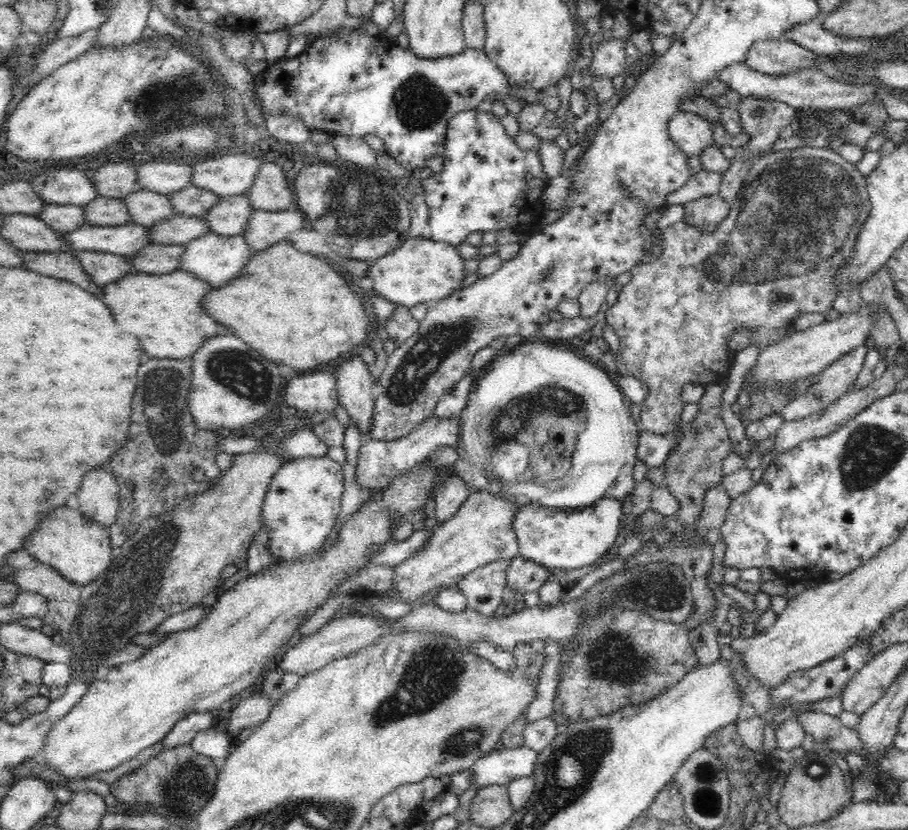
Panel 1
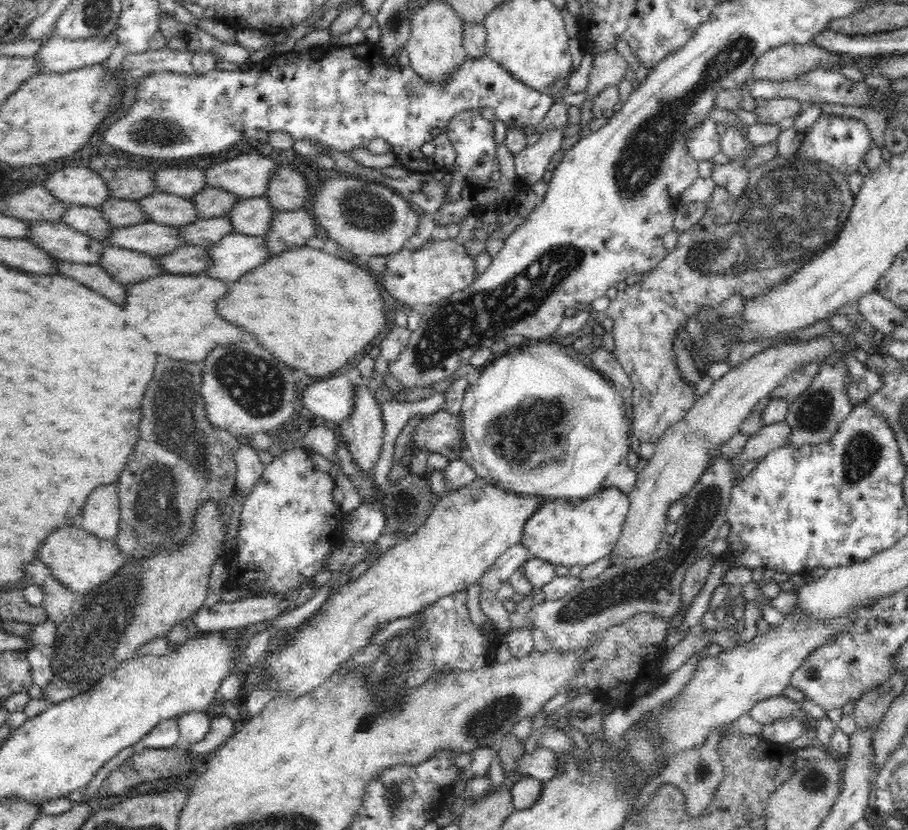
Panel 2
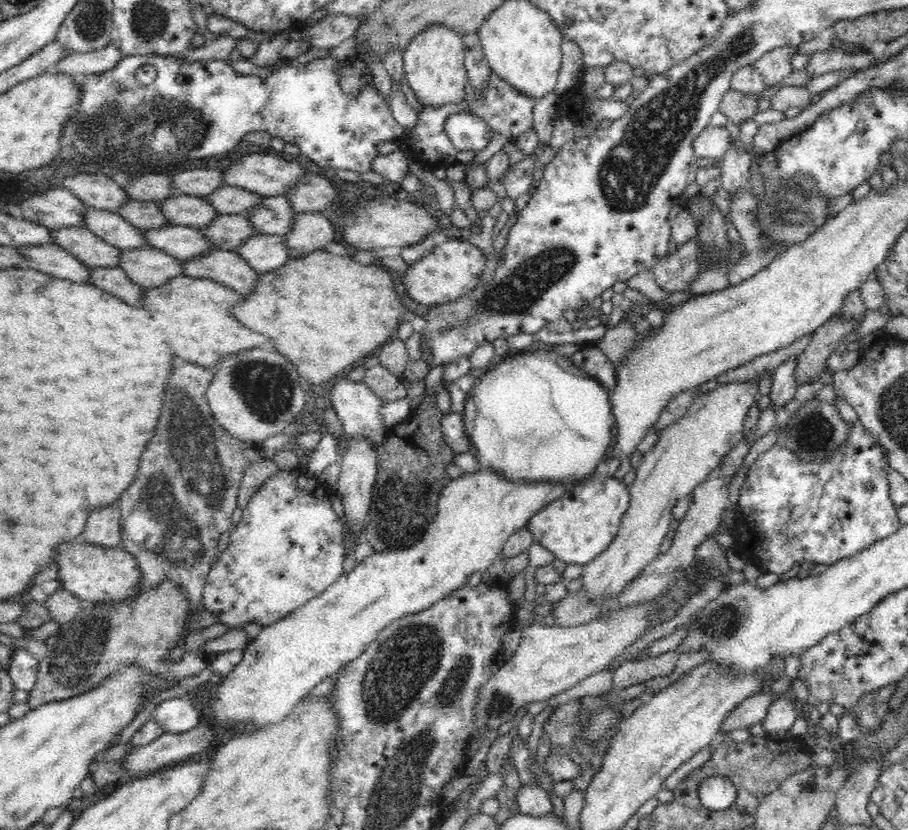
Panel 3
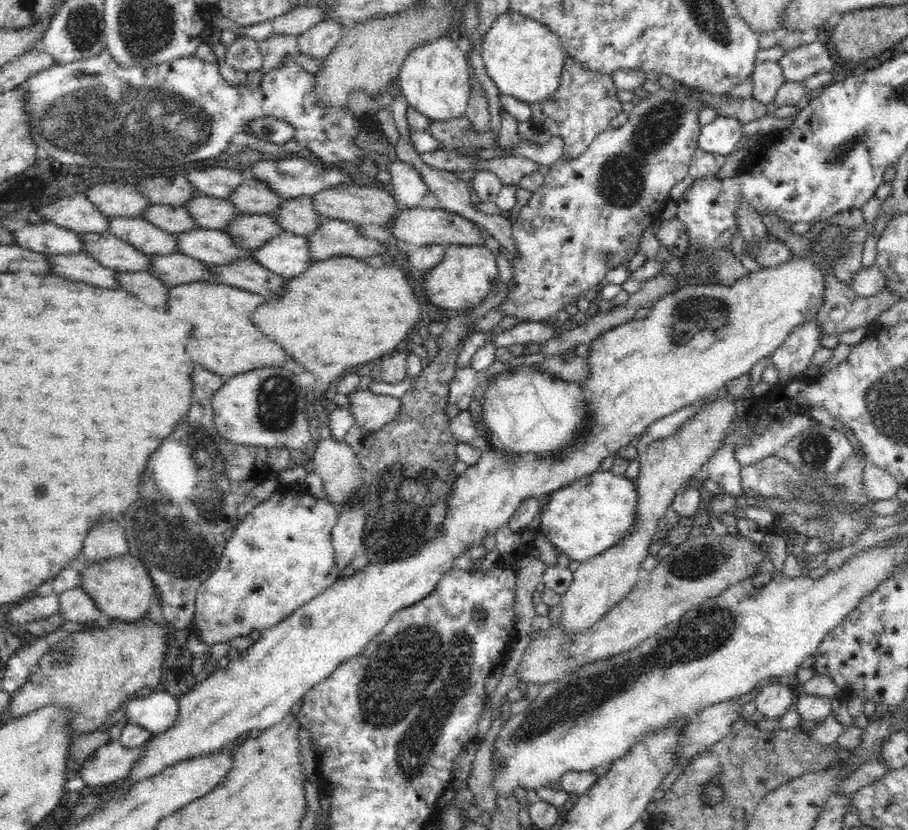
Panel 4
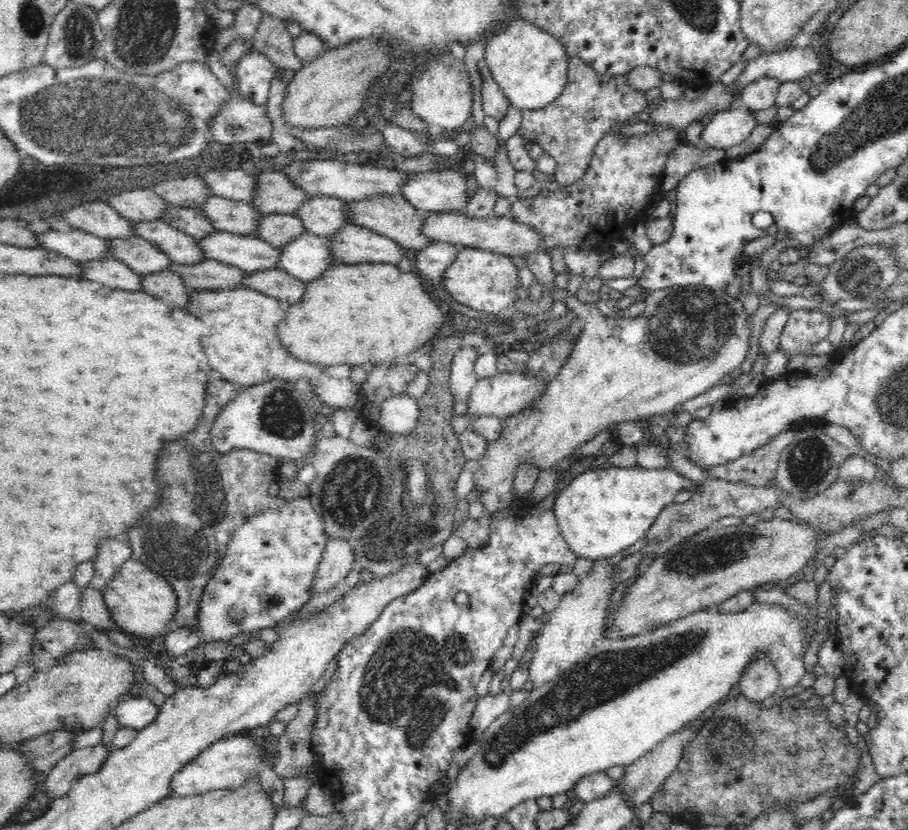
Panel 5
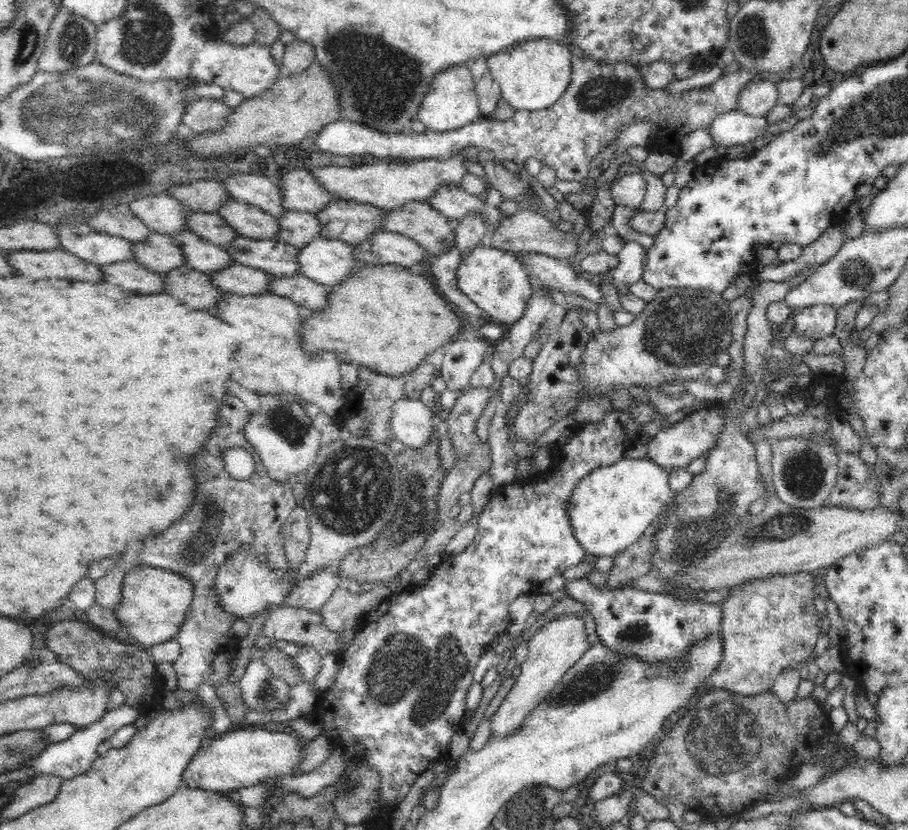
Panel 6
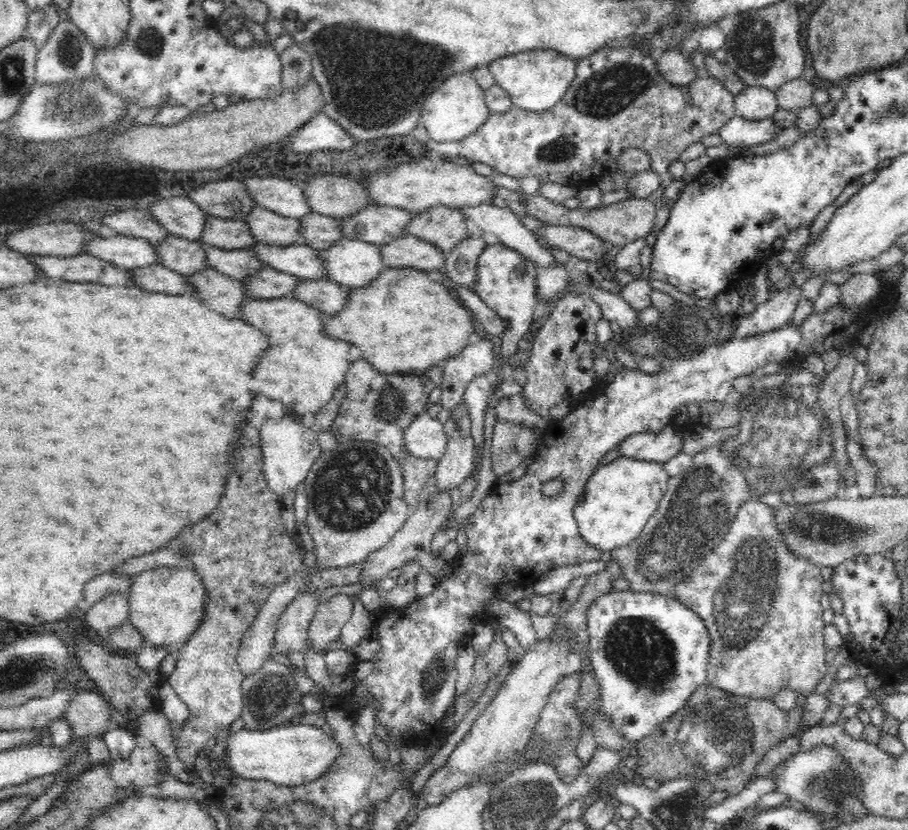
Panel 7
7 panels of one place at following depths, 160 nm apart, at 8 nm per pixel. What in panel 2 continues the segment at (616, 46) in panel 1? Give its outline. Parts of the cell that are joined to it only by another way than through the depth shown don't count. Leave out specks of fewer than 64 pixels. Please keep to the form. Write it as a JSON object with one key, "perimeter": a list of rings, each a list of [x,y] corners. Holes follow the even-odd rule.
{"perimeter":[[[616,49],[602,52],[594,57],[593,67],[590,72],[586,95],[588,104],[582,108],[582,116],[586,120],[586,114],[590,118],[590,108],[592,108],[594,97],[598,96],[605,88],[618,85],[624,80],[624,75],[629,70],[628,63],[624,56]]]}

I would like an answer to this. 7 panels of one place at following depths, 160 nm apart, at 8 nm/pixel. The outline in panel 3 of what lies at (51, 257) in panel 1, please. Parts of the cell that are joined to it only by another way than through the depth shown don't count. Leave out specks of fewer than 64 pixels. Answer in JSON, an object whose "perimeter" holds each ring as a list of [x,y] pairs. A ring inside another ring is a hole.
{"perimeter":[[[120,265],[114,268],[91,268],[91,283],[114,294],[126,304],[132,304],[132,306],[142,304],[142,294],[145,290],[133,283]]]}

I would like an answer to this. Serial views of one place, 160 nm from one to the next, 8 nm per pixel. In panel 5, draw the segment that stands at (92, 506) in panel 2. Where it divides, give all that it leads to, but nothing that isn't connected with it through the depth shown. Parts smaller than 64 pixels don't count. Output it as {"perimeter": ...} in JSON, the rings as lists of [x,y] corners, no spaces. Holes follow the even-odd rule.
{"perimeter":[[[118,538],[102,542],[94,564],[94,578],[89,586],[96,590],[104,590],[108,582],[114,578],[114,574],[120,570],[120,566],[131,559],[131,552],[130,545]]]}

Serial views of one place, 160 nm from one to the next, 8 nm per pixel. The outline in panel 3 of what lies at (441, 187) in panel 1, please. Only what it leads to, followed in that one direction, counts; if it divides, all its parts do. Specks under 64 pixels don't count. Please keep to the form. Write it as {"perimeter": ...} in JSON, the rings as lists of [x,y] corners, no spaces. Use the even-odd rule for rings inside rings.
{"perimeter":[[[470,112],[450,116],[445,124],[445,132],[452,145],[464,152],[484,150],[493,138],[488,123]]]}

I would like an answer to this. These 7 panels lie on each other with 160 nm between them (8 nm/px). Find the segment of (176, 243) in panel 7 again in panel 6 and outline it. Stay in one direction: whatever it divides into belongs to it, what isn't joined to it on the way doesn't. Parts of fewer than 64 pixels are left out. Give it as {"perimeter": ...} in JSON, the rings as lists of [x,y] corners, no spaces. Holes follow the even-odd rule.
{"perimeter":[[[151,230],[150,236],[132,246],[134,259],[151,272],[164,275],[185,264],[180,245],[174,243],[172,235]]]}

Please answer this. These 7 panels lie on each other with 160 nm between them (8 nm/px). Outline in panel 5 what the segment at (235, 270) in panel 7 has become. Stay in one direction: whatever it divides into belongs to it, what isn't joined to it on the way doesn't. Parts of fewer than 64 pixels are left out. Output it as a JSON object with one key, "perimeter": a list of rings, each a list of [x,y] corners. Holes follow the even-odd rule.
{"perimeter":[[[162,220],[132,222],[132,225],[134,235],[152,241],[160,251],[168,255],[172,263],[190,266],[207,259],[195,238]]]}

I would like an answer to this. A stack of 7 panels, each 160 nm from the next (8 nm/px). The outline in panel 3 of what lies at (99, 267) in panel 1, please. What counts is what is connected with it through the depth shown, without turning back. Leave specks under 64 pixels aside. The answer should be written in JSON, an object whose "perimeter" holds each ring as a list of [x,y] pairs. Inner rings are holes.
{"perimeter":[[[150,246],[121,251],[118,265],[144,290],[164,286],[184,273],[181,260]]]}

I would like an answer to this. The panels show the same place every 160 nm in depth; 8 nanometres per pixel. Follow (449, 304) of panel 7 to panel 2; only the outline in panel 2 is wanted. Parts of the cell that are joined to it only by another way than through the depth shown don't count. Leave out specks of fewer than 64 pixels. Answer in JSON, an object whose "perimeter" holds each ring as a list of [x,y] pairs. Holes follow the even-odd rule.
{"perimeter":[[[308,245],[298,246],[272,255],[267,262],[229,285],[229,291],[218,300],[218,312],[228,322],[254,334],[258,342],[278,360],[286,362],[294,370],[304,370],[307,381],[324,379],[336,374],[368,344],[371,346],[390,325],[390,315],[386,314],[380,286],[374,276],[377,275],[370,270],[364,270],[342,258],[332,258],[320,249]]]}

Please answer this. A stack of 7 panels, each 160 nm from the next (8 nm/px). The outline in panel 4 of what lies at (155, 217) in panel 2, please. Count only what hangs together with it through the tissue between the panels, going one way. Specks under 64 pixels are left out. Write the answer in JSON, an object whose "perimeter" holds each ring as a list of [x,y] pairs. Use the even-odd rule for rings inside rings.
{"perimeter":[[[196,194],[186,208],[199,227],[212,230],[224,231],[236,216],[241,215],[229,200],[200,194]]]}

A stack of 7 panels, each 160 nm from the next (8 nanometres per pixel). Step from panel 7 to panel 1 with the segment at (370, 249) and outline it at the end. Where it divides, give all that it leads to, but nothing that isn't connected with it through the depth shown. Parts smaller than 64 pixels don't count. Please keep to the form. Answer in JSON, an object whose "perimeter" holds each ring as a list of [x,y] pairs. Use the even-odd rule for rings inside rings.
{"perimeter":[[[210,231],[202,238],[196,238],[186,244],[186,252],[180,260],[180,268],[192,272],[192,275],[199,280],[204,280],[210,283],[212,288],[218,289],[236,279],[253,254],[244,235],[222,236]]]}

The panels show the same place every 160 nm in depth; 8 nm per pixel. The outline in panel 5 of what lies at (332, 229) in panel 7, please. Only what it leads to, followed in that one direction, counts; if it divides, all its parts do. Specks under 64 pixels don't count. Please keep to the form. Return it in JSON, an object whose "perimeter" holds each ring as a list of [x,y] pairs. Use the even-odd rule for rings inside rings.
{"perimeter":[[[291,213],[263,215],[254,235],[280,249],[305,233],[300,217]]]}

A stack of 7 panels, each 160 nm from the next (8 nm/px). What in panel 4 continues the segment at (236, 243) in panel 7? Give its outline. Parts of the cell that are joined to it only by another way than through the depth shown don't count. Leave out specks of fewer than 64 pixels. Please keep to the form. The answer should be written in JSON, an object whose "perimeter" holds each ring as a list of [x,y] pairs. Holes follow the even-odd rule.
{"perimeter":[[[164,204],[150,205],[140,215],[144,220],[158,226],[158,228],[174,234],[182,234],[199,228],[186,206],[171,206]]]}

